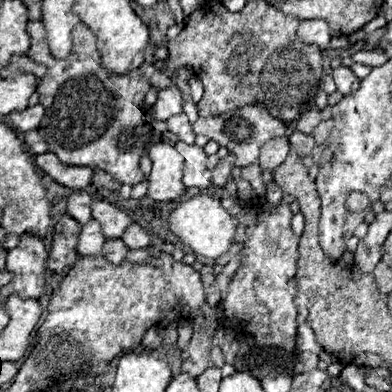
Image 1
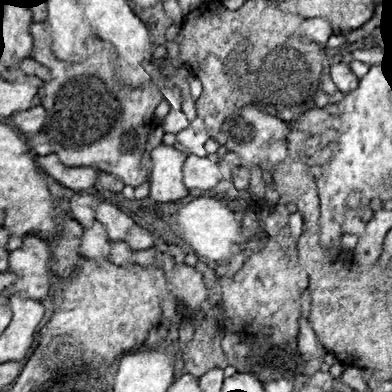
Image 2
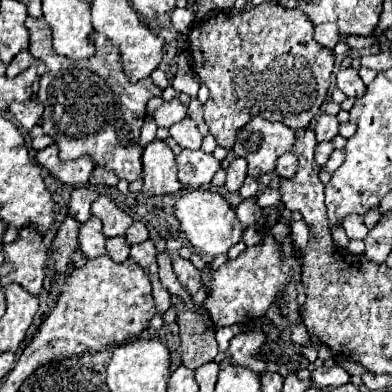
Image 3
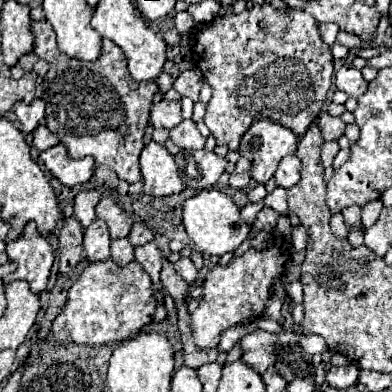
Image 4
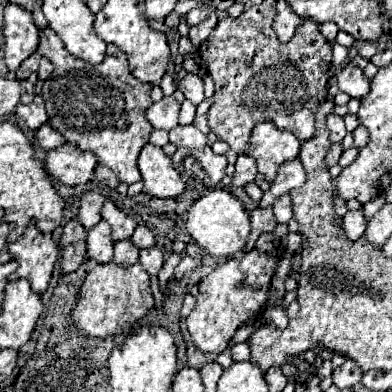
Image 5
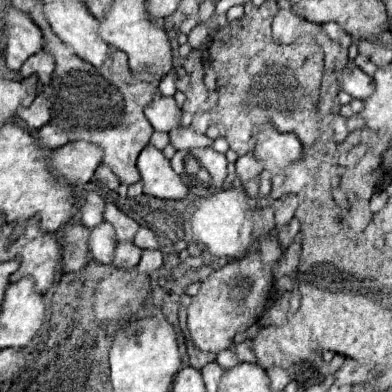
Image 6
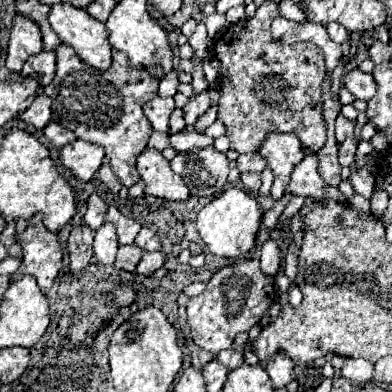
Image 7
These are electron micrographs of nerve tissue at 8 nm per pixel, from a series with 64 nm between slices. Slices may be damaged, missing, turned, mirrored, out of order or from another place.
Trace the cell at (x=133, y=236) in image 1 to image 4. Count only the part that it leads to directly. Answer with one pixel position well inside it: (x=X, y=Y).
(x=139, y=235)

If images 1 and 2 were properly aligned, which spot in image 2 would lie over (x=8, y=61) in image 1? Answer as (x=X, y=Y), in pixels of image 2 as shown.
(x=10, y=62)

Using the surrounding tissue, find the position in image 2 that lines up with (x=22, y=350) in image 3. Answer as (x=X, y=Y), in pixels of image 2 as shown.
(x=29, y=357)

